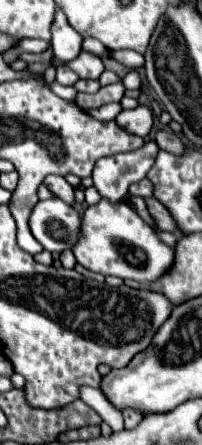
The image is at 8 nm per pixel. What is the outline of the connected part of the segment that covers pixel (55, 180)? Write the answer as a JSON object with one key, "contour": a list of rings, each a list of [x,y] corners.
{"contour":[[[48,175],[48,177],[44,179],[44,185],[46,185],[56,197],[60,197],[62,201],[66,201],[68,205],[74,203],[74,187],[72,187],[64,177],[60,177],[60,175]]]}

